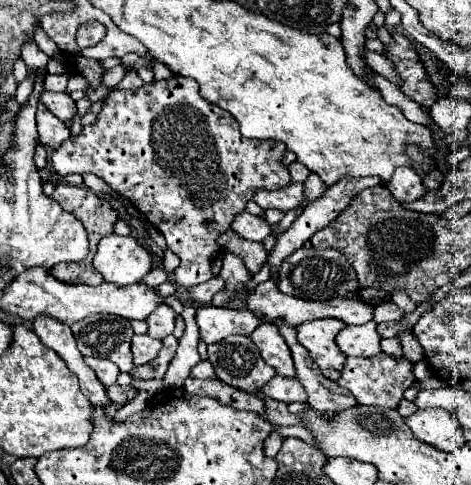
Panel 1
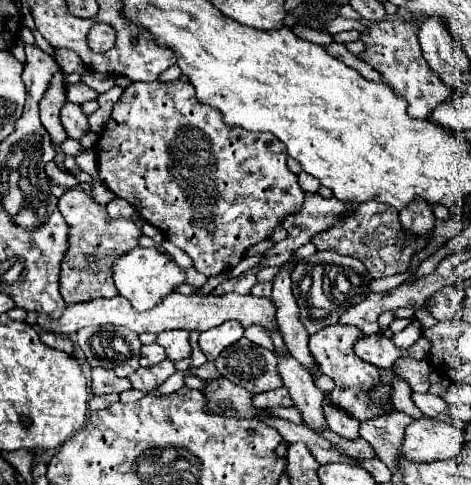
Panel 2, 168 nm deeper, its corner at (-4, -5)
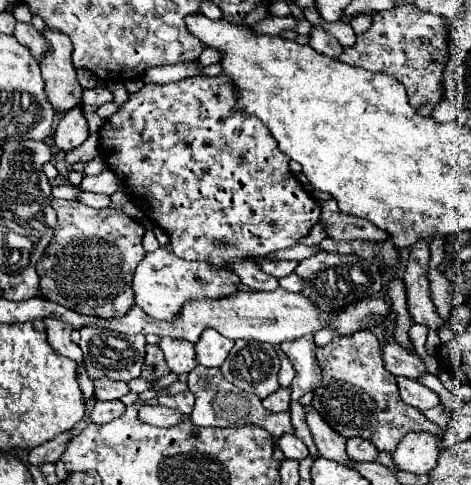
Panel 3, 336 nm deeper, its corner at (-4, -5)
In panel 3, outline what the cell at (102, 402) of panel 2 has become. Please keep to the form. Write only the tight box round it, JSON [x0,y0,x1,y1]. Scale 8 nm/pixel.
[90,401,124,423]

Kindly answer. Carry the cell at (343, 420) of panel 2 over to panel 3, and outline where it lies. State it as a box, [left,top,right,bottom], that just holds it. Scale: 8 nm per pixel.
[346,437,376,461]

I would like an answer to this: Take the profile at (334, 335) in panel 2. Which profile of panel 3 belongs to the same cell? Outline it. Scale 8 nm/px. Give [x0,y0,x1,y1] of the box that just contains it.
[312,329,442,451]

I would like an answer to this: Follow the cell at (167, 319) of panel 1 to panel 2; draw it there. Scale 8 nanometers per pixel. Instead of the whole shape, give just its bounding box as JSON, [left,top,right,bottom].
[156,331,192,361]

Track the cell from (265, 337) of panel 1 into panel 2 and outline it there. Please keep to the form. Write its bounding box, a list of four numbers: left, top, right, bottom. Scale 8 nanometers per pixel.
[278,355,328,429]

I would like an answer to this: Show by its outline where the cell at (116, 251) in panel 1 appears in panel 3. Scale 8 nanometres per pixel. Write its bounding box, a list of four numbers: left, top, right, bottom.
[132,247,240,321]

